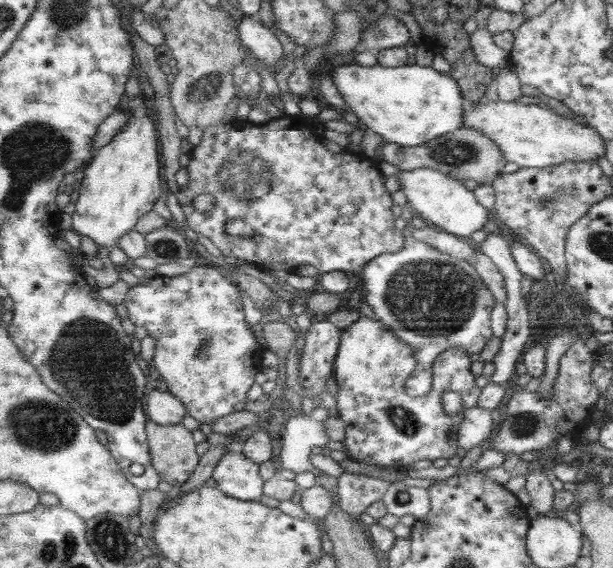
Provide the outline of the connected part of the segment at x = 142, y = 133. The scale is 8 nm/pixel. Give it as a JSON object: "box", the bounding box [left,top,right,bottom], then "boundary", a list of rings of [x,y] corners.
{"box":[71,116,162,248],"boundary":[[[132,116],[127,126],[114,137],[110,144],[98,150],[98,154],[84,168],[84,177],[82,182],[77,185],[80,192],[75,211],[71,215],[72,229],[77,233],[86,235],[92,239],[98,246],[114,248],[119,245],[119,240],[127,233],[133,231],[139,219],[156,205],[156,199],[162,195],[160,185],[160,151],[159,133],[157,125],[152,117]]]}

